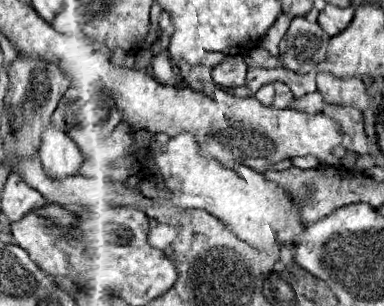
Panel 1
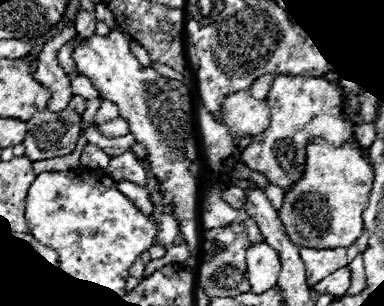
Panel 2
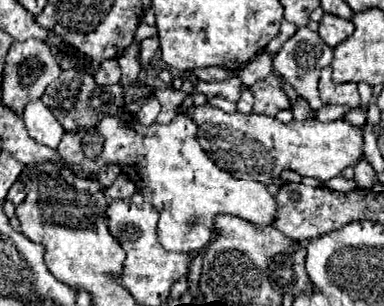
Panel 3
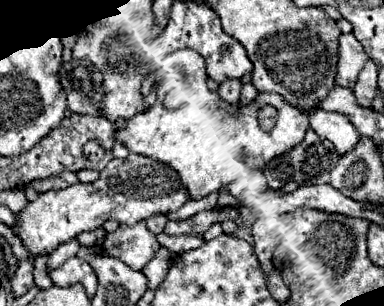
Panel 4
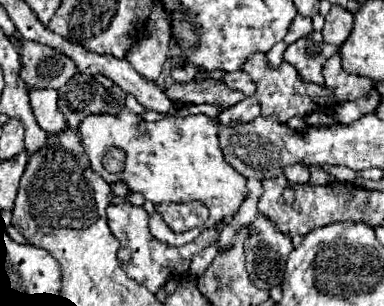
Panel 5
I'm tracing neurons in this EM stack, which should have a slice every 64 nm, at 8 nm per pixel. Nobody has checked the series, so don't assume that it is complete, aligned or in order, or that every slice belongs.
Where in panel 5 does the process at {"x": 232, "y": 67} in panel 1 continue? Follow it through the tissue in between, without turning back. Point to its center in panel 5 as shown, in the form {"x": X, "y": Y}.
{"x": 197, "y": 92}

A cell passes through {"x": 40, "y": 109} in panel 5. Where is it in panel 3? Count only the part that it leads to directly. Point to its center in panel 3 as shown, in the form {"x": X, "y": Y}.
{"x": 46, "y": 129}

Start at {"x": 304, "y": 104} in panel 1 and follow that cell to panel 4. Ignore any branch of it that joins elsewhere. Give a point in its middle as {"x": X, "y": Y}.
{"x": 54, "y": 259}

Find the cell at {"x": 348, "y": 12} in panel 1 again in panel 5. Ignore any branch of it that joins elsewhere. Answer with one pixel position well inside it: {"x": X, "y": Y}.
{"x": 338, "y": 23}

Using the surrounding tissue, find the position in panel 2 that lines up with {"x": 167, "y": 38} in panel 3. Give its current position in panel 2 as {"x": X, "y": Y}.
{"x": 139, "y": 244}

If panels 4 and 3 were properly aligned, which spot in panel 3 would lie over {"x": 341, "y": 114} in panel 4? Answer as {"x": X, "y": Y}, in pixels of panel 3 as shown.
{"x": 28, "y": 129}

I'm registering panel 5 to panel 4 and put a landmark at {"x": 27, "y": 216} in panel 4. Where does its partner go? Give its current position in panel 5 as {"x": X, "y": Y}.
{"x": 369, "y": 157}

